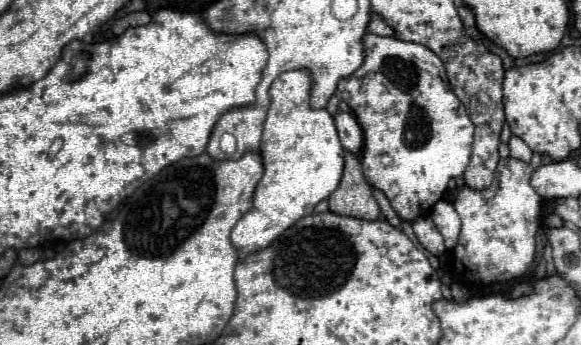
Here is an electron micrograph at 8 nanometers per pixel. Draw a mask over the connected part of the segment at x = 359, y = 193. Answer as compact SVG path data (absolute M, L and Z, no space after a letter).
M346 151L344 161L344 175L338 189L328 197L328 209L338 215L358 217L366 221L378 219L380 207L364 179L360 159L354 153Z

